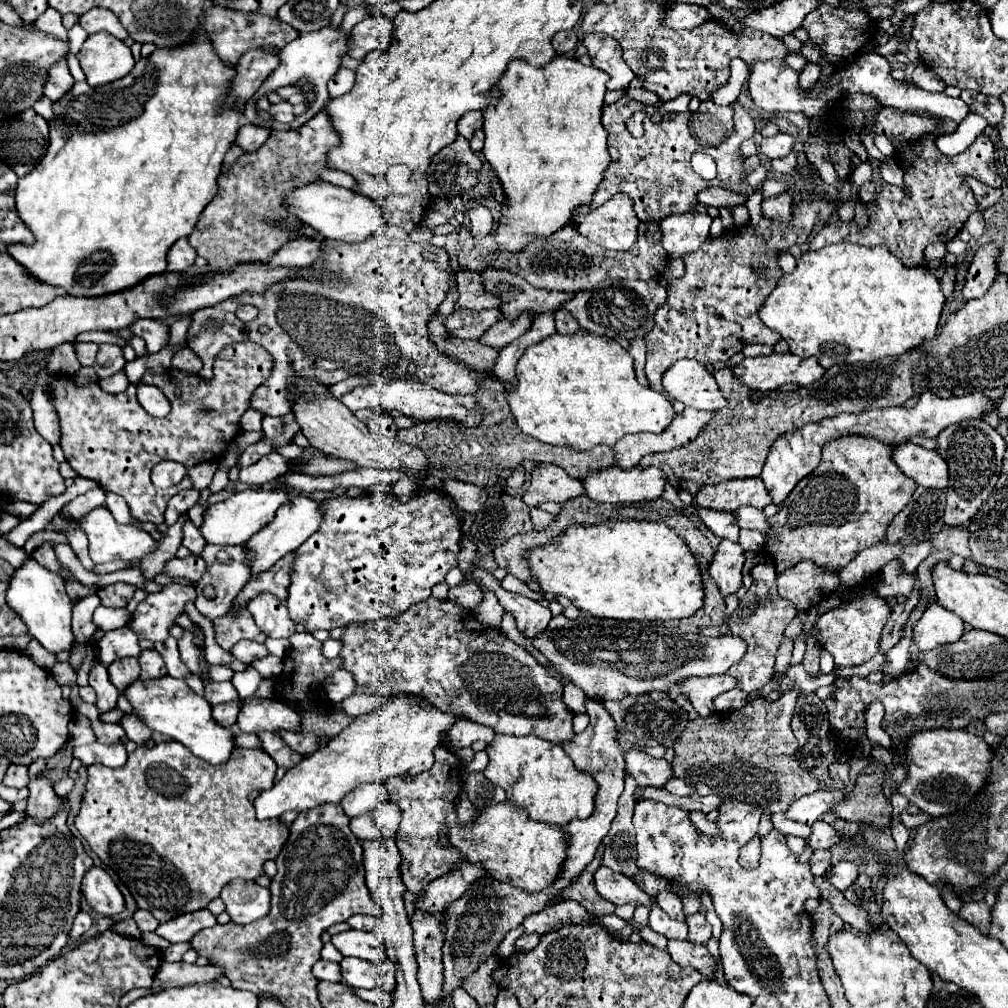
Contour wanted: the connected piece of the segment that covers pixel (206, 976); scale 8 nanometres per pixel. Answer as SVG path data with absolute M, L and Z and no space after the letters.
M162 962L160 970L156 972L156 978L162 982L162 988L174 988L174 986L188 986L196 982L212 982L218 976L222 976L222 970L218 966L198 966L198 964L186 964L186 962Z

